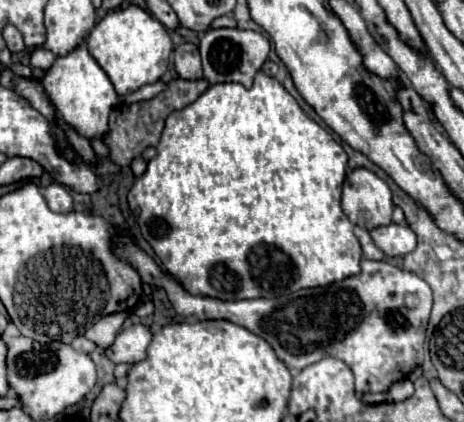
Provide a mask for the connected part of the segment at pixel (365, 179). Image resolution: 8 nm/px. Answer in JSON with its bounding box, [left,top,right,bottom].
[342,168,394,230]

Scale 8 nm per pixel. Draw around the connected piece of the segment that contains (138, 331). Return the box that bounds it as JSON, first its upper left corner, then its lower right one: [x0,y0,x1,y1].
[106,324,152,364]

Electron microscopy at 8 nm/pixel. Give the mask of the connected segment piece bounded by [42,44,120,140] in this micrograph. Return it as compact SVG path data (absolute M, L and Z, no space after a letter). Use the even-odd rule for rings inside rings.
M82 44L68 56L58 56L52 68L42 78L42 84L54 102L60 118L68 122L78 134L84 134L84 138L102 138L108 132L108 116L112 112L112 106L118 104L118 94L108 80L106 72L98 66L98 62L90 56L86 46Z

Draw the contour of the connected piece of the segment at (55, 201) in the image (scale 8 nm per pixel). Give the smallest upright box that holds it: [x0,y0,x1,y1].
[44,184,72,214]

